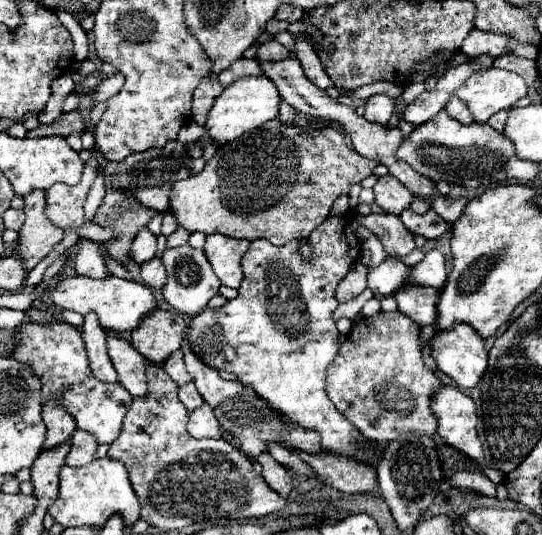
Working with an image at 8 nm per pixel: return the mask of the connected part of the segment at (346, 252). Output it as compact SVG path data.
M369 213L369 215L329 215L311 235L309 243L313 249L311 259L303 259L299 255L299 243L291 241L281 247L267 243L265 239L257 239L249 245L241 259L243 267L243 283L239 287L239 295L231 301L227 301L223 307L207 307L201 313L197 313L189 327L187 327L187 339L195 355L209 363L209 367L217 371L229 371L239 377L243 385L251 385L271 407L281 411L285 415L285 423L297 423L301 427L319 431L323 447L327 447L331 453L349 455L361 461L371 463L373 449L361 449L357 447L357 441L365 441L355 427L335 411L335 405L329 401L325 393L325 369L335 359L339 351L339 331L335 327L335 321L331 321L333 311L337 309L335 289L339 281L349 273L351 265L359 259L359 237L357 227L363 225L371 233L379 237L385 251L389 255L407 255L415 249L415 237L411 231L407 231L397 215L389 213Z

